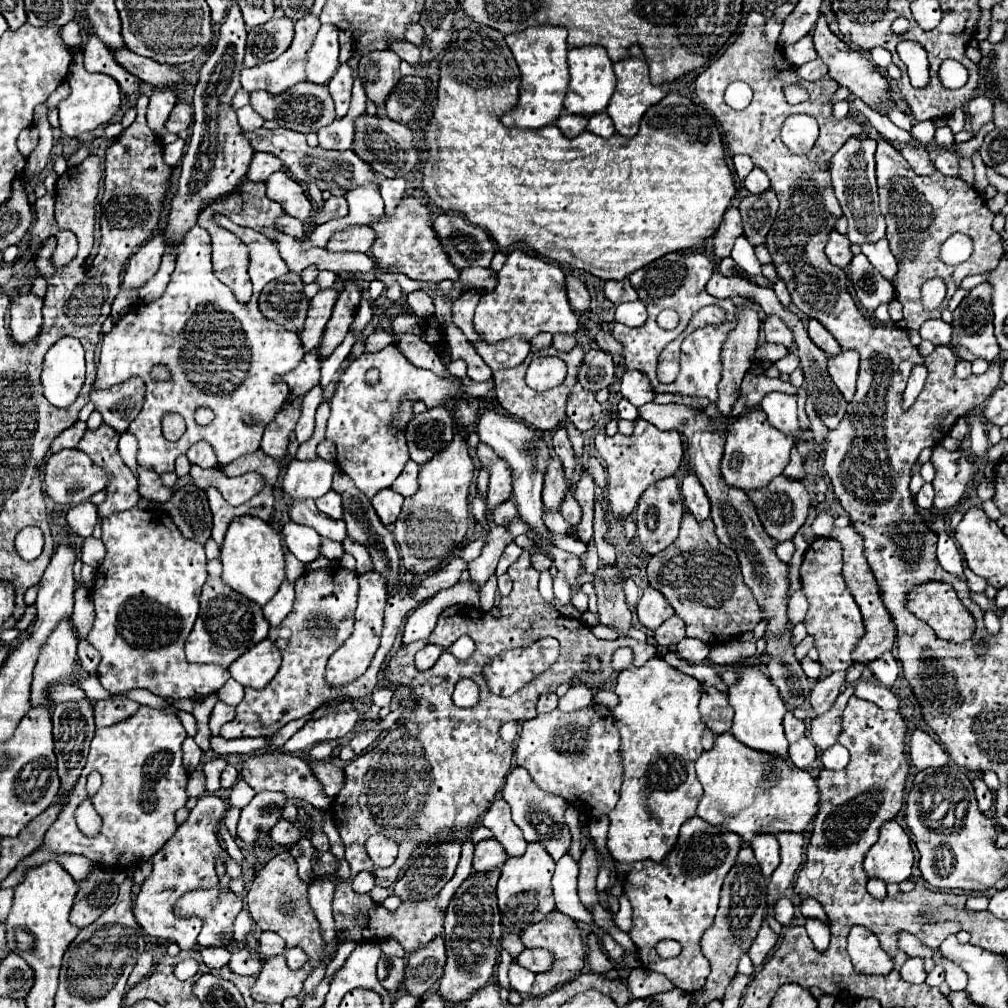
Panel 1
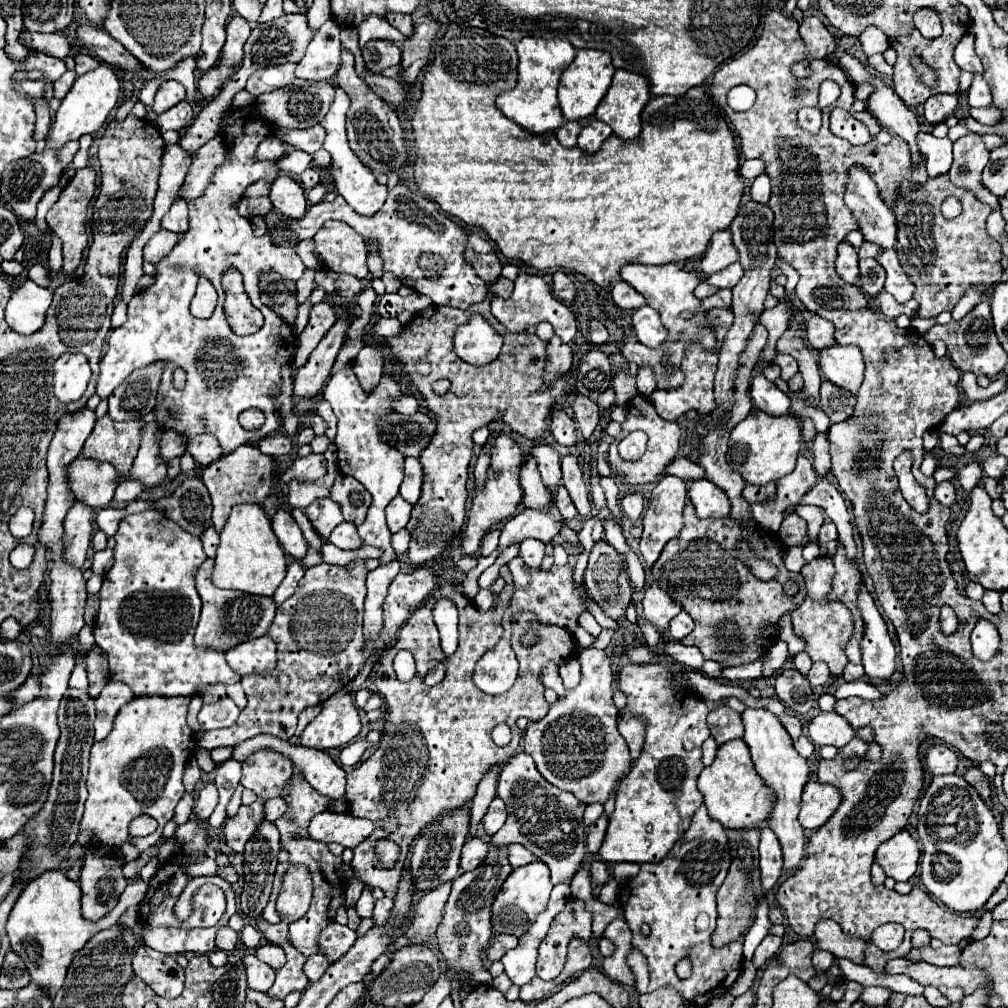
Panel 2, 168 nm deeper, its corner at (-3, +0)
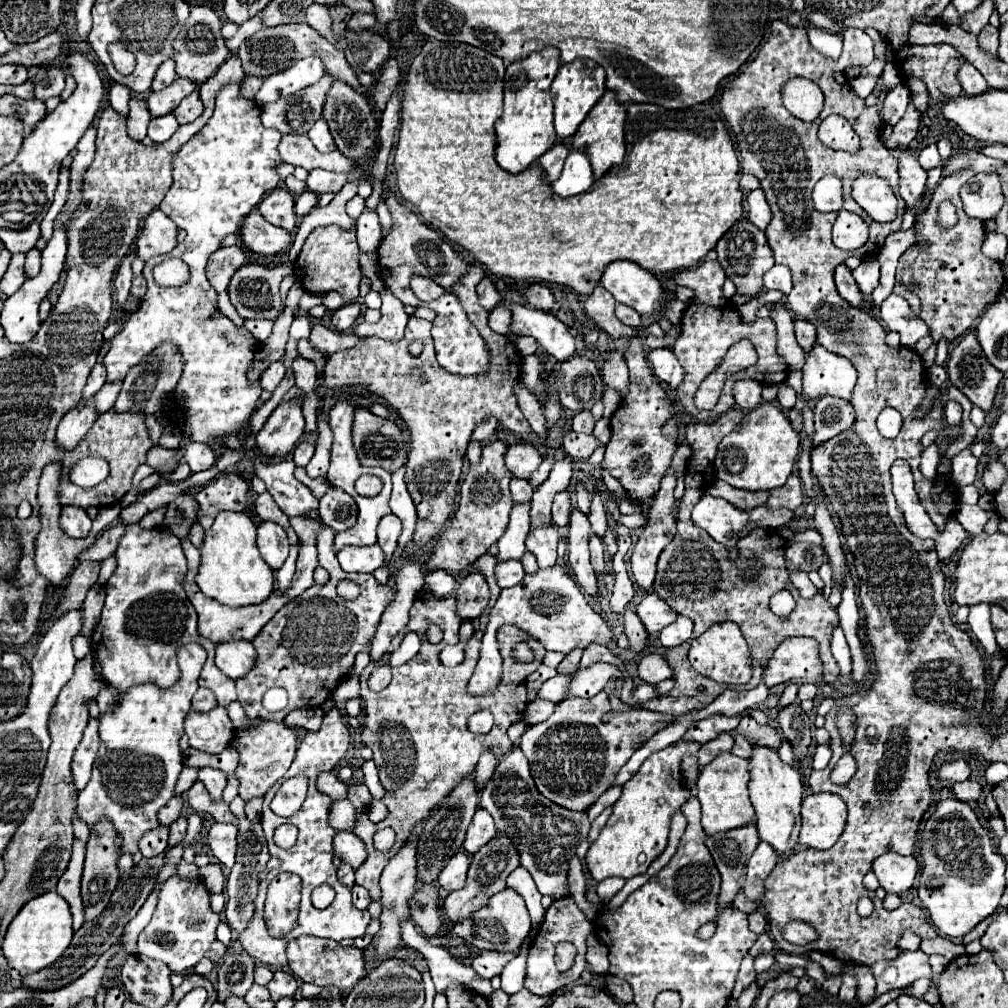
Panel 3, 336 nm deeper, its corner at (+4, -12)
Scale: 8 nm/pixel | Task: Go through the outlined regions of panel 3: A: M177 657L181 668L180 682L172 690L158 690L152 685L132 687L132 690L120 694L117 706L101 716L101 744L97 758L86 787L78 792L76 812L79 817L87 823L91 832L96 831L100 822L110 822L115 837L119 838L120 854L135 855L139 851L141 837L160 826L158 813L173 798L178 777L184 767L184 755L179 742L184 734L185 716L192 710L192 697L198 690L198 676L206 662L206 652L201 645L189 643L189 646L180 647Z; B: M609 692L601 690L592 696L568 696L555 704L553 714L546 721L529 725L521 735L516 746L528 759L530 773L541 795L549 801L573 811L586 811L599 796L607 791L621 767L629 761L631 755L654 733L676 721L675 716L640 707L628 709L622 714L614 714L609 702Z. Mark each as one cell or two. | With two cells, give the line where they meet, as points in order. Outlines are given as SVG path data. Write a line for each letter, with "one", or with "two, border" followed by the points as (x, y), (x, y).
A: one
B: one

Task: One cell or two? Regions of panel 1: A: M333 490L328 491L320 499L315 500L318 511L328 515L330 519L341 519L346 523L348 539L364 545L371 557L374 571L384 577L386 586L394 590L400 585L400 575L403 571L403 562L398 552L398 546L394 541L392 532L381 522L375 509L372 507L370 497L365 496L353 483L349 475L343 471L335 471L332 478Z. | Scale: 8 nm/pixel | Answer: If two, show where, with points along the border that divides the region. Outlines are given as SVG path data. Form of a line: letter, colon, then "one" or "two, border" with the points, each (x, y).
A: two, border (331, 490), (334, 490), (342, 499), (342, 517)

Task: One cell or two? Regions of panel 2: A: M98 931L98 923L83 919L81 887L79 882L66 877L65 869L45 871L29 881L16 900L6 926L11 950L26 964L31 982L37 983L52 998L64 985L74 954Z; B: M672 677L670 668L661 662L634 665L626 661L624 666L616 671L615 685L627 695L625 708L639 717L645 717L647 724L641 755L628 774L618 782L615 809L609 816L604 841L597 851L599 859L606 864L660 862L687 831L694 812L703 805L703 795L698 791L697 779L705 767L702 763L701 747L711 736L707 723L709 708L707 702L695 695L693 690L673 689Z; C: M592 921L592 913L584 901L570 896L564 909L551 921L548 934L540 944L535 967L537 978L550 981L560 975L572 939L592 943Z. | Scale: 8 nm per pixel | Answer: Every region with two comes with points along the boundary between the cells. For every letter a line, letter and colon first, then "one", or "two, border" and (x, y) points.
A: one
B: one
C: one

